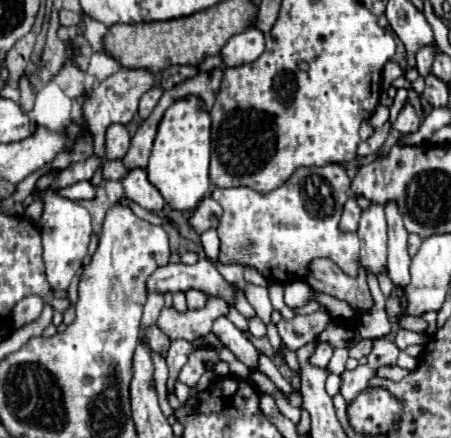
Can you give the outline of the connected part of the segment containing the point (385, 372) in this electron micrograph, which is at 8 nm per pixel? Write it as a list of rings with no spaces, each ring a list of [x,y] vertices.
[[[383,366],[382,368],[378,369],[376,376],[382,377],[382,378],[388,378],[393,381],[396,381],[396,379],[401,380],[402,378],[404,378],[405,373],[407,375],[408,371],[401,369],[401,368],[397,369],[397,368]]]

